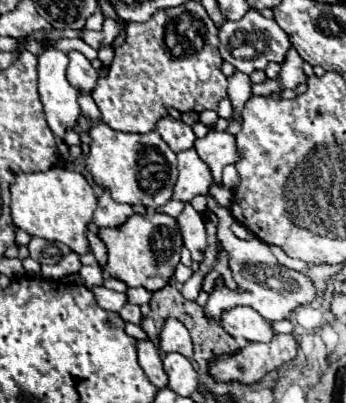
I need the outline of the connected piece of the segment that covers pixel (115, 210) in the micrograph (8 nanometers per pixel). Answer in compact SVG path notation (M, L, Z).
M103 191L103 195L99 197L99 205L95 209L93 223L99 229L115 229L115 227L123 225L123 221L127 221L127 217L131 217L131 215L133 215L131 205L121 205L111 199L111 193Z

